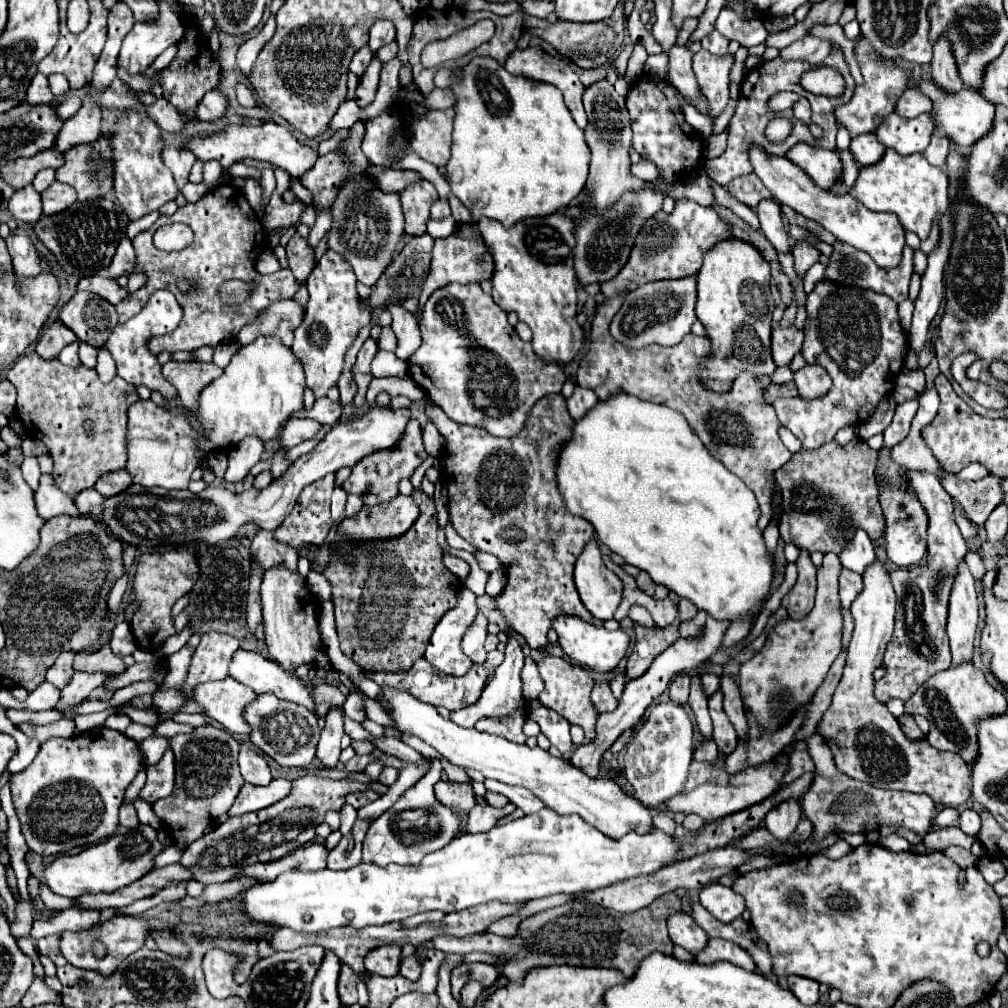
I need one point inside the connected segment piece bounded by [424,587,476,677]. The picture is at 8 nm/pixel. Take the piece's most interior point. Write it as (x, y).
(444, 651)

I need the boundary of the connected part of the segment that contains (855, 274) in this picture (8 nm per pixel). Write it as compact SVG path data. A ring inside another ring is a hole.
M836 241L832 247L834 247L834 253L830 257L830 263L826 265L826 279L840 283L840 285L852 285L852 287L884 293L888 297L894 297L896 303L902 303L904 299L908 299L908 285L910 285L910 277L914 273L914 249L912 247L908 247L908 245L904 247L904 257L896 269L878 267L866 253L850 247L848 243Z

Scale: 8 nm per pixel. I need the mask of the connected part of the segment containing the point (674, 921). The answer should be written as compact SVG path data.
M678 911L678 913L672 913L666 921L668 921L670 939L676 945L682 945L690 953L698 953L706 945L706 941L708 941L706 931L700 925L696 925L696 921L694 921L694 917L690 917L690 913Z

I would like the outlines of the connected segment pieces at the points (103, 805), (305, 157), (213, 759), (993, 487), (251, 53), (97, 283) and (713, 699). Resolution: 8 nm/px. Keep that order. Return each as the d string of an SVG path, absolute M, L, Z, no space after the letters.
M108 727L90 729L68 739L42 741L36 759L10 779L14 809L28 847L38 855L58 855L114 835L120 827L118 809L124 791L140 767L142 753L136 741Z
M262 123L258 127L250 127L250 125L228 125L220 131L204 131L204 133L196 133L194 137L190 137L186 143L184 143L186 149L190 149L196 159L200 161L210 161L210 159L216 159L220 161L220 165L224 169L228 169L230 165L246 159L246 157L252 157L252 159L260 159L260 161L268 161L284 171L288 171L294 179L300 179L304 171L308 171L314 161L318 159L316 151L312 147L306 147L302 143L296 141L296 137L282 125L278 123Z
M212 725L194 727L192 733L176 735L170 739L174 755L182 755L184 777L176 779L176 787L170 797L158 799L152 809L162 821L162 827L174 845L190 845L204 835L206 827L224 815L234 803L240 787L244 785L238 773L238 751L240 743L226 731Z
M946 473L942 487L976 527L982 527L994 507L1002 501L1000 477L996 475L988 475L980 481L960 481L952 473Z
M270 17L270 19L266 21L264 29L262 29L256 37L252 37L250 41L244 41L244 43L240 45L238 55L236 55L236 63L238 63L238 67L242 69L242 73L246 75L248 81L250 81L250 69L254 67L254 61L256 61L260 49L264 47L264 43L272 39L274 29L276 29L276 23L274 23L274 17Z
M100 275L82 277L82 279L78 281L78 291L90 291L90 293L94 293L94 295L104 297L106 301L110 301L110 303L114 303L114 305L128 295L128 291L126 291L124 287L120 287L114 279L100 277Z
M716 689L714 695L708 697L708 709L710 709L710 717L712 717L712 723L714 723L714 741L718 745L718 749L722 753L732 753L738 745L738 735L728 719L728 715L724 713L724 707L722 707L722 691Z

